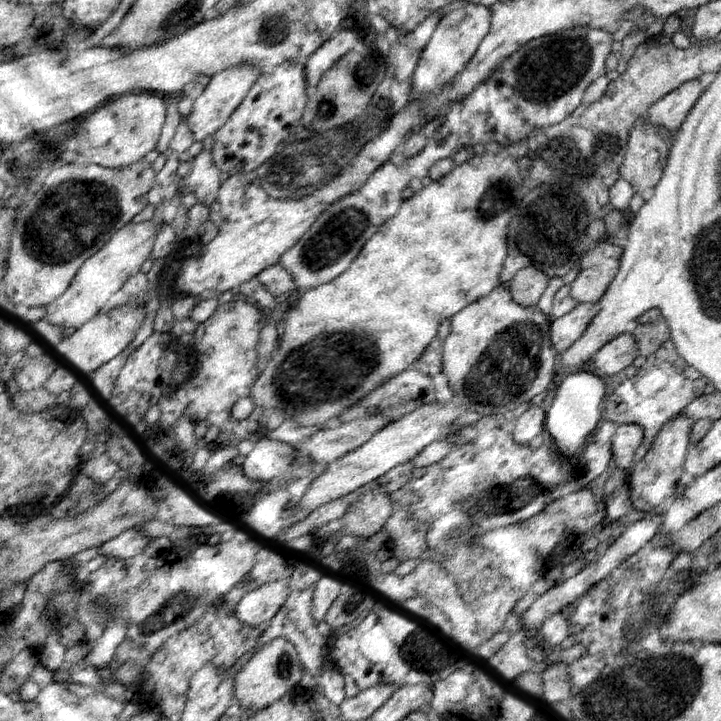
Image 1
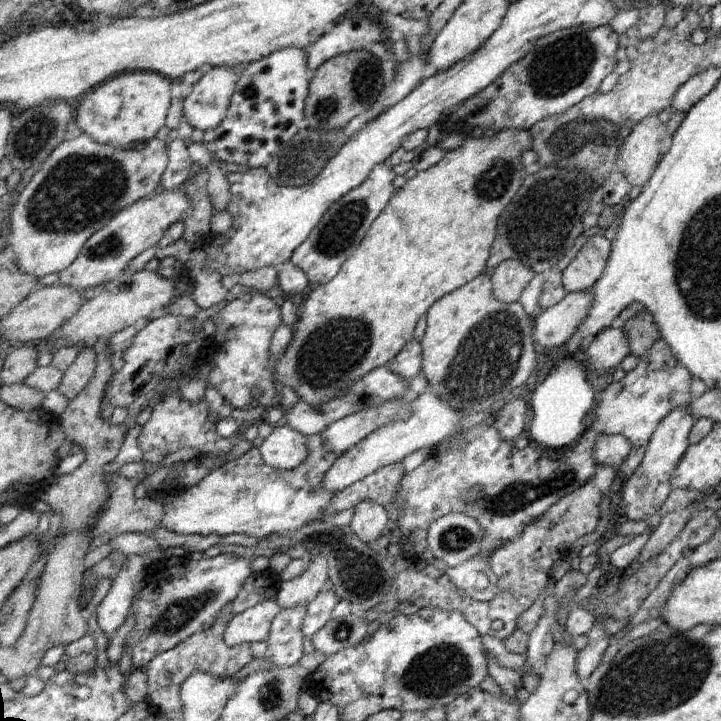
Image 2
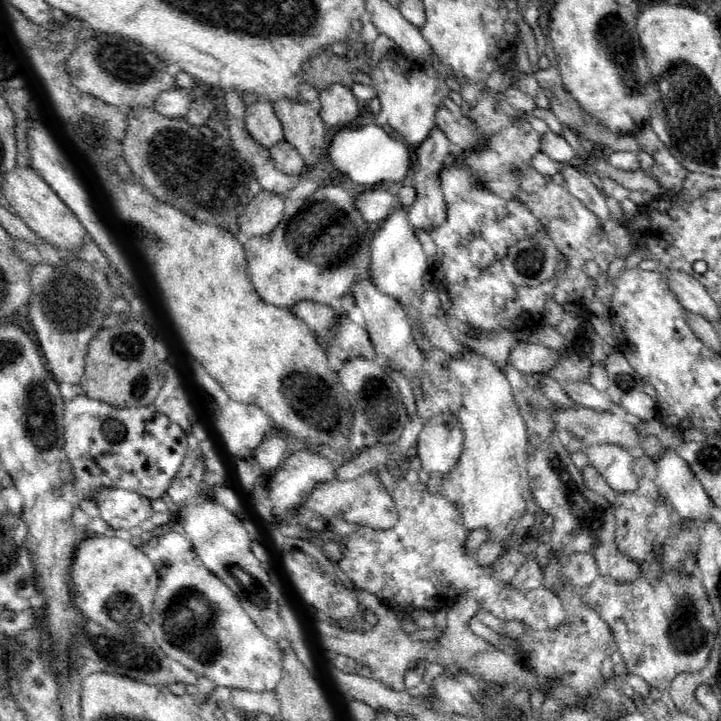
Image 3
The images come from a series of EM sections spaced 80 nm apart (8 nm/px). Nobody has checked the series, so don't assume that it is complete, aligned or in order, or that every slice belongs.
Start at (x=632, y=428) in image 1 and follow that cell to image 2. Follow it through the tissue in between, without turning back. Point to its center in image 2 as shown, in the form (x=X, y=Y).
(x=610, y=451)

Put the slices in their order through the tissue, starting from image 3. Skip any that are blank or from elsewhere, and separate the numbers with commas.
3, 2, 1

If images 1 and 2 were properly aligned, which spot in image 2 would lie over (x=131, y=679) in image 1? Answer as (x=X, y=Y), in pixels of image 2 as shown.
(x=128, y=681)

